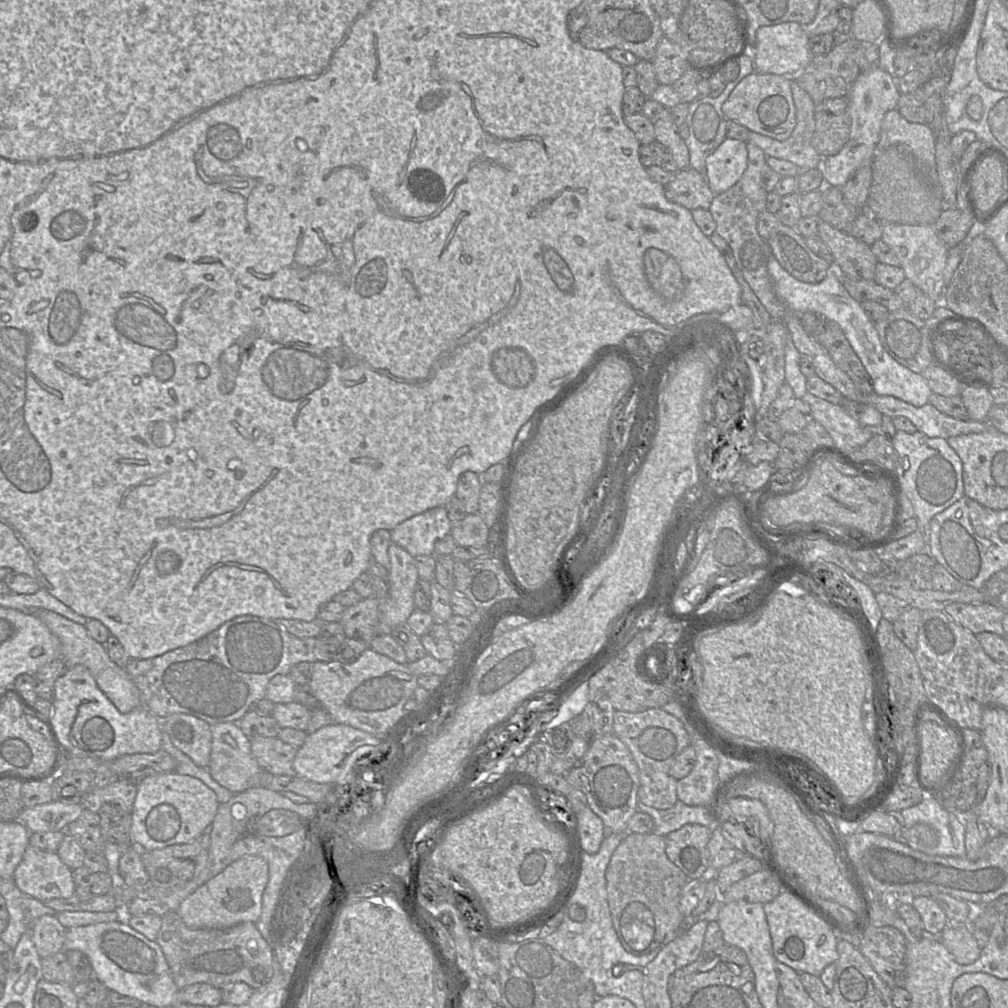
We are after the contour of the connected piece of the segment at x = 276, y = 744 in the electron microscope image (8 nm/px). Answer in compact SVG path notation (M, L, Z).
M249 737L251 751L259 766L274 775L296 776L293 761L298 748L278 737Z

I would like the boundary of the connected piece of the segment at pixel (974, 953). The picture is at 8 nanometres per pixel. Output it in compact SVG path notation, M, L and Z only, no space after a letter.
M948 925L938 937L959 964L971 964L981 955L982 948L968 926Z

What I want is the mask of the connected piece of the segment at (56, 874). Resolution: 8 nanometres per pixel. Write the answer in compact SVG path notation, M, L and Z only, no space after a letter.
M32 845L26 848L21 862L15 869L13 881L22 893L39 901L70 898L75 894L72 870L61 861L58 854L43 851Z

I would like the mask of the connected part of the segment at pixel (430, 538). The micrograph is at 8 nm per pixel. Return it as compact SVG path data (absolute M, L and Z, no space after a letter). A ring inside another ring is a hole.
M438 506L417 514L390 531L391 542L405 549L414 558L433 555L438 539L450 533L452 523L445 507Z

